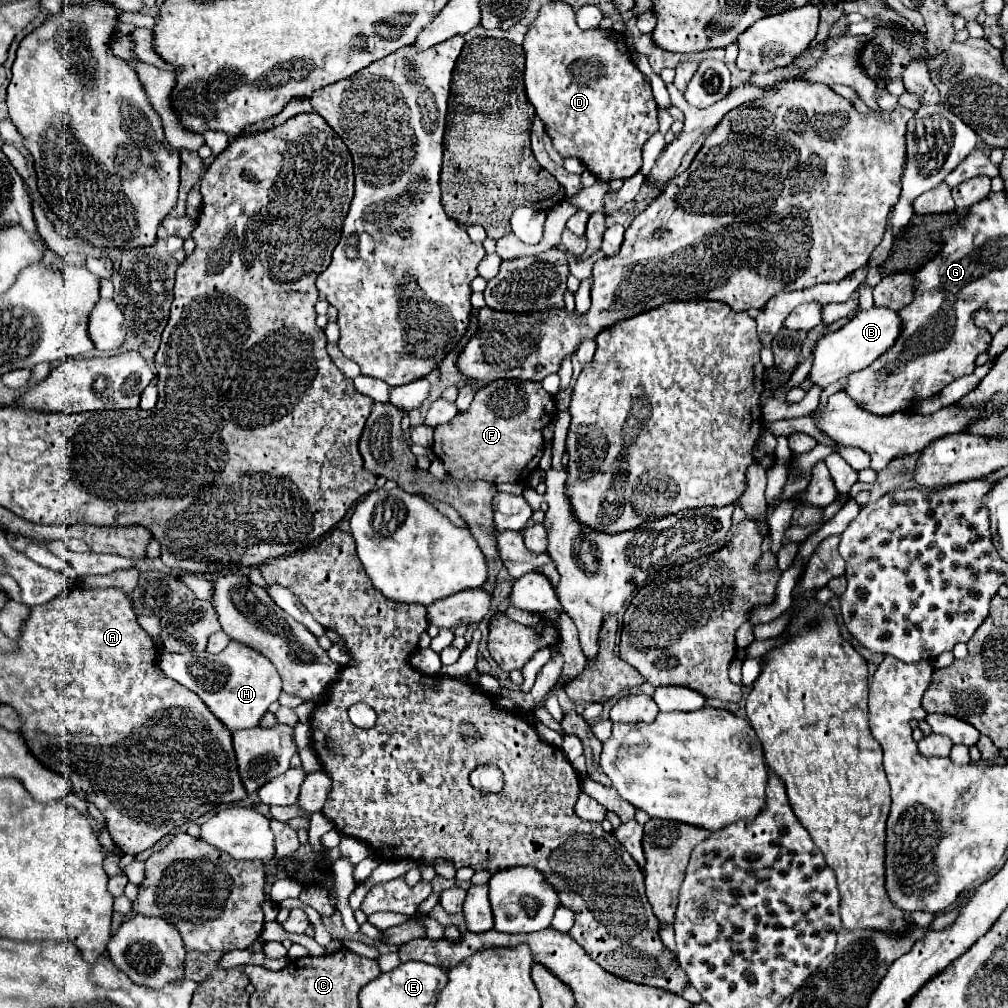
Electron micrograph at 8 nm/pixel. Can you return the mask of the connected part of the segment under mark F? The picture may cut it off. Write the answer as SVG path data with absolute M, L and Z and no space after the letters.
M496 379L478 389L470 411L458 413L450 423L434 429L432 451L446 469L444 483L454 481L488 481L488 483L518 483L530 471L538 469L544 451L542 429L554 419L556 403L540 383L524 379Z

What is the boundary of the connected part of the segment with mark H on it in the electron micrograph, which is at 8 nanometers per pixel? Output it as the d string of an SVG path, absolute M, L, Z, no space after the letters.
M230 641L230 645L218 655L210 653L176 655L162 651L156 661L166 677L194 691L230 731L256 727L262 715L268 711L268 707L274 701L278 701L282 693L280 675L276 673L276 667L270 663L270 659L238 641Z

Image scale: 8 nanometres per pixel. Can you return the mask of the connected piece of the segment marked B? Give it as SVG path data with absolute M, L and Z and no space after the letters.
M876 305L866 311L860 311L848 325L844 325L832 335L818 339L814 349L814 365L810 371L812 381L820 387L828 387L836 379L848 377L850 373L868 367L870 363L874 363L874 359L882 357L894 345L894 339L898 339L900 333L902 333L902 319L898 311Z

